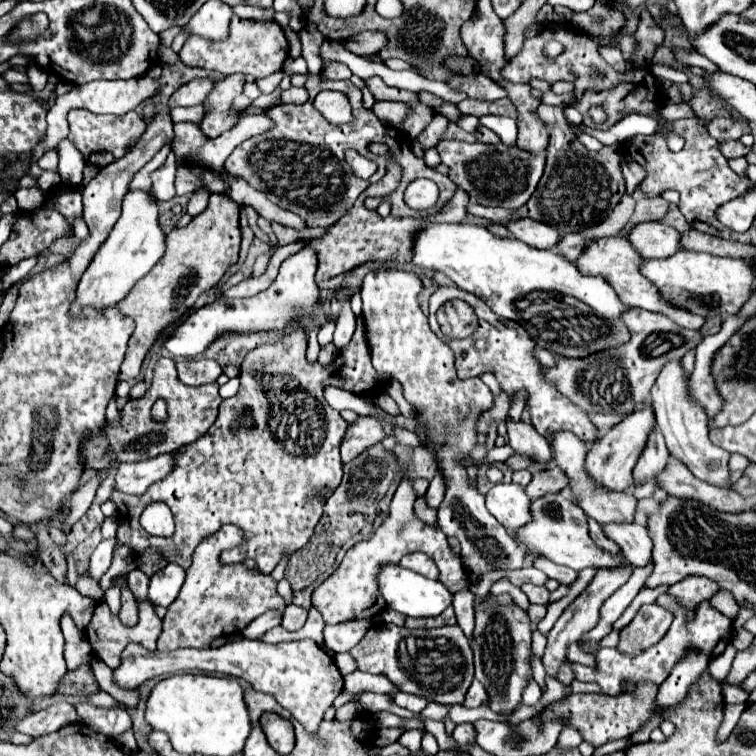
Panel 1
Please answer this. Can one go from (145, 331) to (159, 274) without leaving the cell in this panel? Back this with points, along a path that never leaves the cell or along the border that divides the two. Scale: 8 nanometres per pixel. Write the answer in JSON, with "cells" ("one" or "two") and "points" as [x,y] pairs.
{"cells":"one","points":[[156,304]]}

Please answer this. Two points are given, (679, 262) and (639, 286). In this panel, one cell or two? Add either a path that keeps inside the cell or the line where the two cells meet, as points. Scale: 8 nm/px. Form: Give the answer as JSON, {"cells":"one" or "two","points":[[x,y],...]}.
{"cells":"two","points":[[642,262],[640,271],[644,277],[648,278],[648,281],[652,282],[652,285],[656,286],[656,289],[659,289],[660,297]]}

